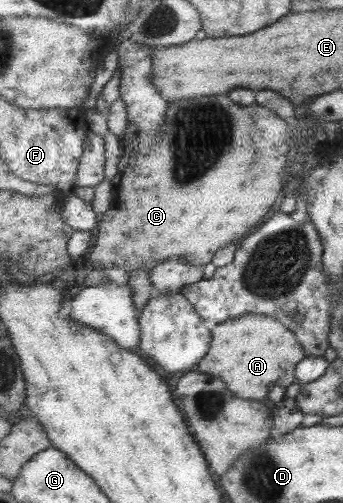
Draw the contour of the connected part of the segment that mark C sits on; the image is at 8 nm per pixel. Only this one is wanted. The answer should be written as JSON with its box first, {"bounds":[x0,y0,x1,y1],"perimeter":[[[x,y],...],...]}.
{"bounds":[89,94,292,274],"perimeter":[[[212,94],[211,96],[185,98],[185,100],[169,102],[169,110],[167,110],[165,118],[167,118],[167,126],[162,127],[165,128],[163,134],[149,134],[149,132],[137,128],[137,124],[134,122],[129,121],[125,134],[120,137],[122,153],[118,165],[118,177],[113,182],[111,210],[103,214],[95,245],[90,254],[89,261],[92,263],[94,270],[118,267],[128,274],[137,270],[151,270],[152,272],[159,264],[169,261],[172,257],[186,261],[189,265],[203,267],[203,265],[214,260],[216,252],[221,251],[233,242],[239,244],[241,242],[239,238],[245,238],[251,228],[255,228],[257,224],[262,224],[275,212],[271,208],[275,208],[273,204],[279,200],[281,190],[283,190],[283,182],[285,182],[283,174],[285,174],[285,168],[289,164],[287,154],[289,154],[290,140],[292,140],[292,138],[290,139],[289,124],[283,118],[280,118],[275,112],[271,112],[268,108],[260,106],[256,101],[249,108],[243,108],[243,106],[235,103],[228,94]]]}

